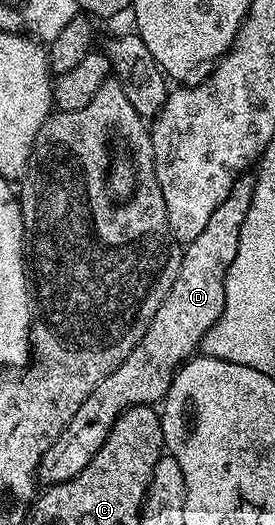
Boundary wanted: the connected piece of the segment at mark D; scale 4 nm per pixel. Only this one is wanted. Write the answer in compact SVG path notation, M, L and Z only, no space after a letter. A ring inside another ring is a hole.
M251 176L239 177L228 198L221 203L218 211L214 211L214 215L210 215L198 239L183 246L180 273L174 279L162 307L154 311L154 319L150 319L150 327L146 327L134 351L130 351L120 366L110 371L110 375L106 375L106 379L102 379L102 383L86 395L82 407L74 411L70 423L66 423L58 439L46 447L46 455L42 455L36 468L36 479L41 486L66 483L79 475L90 459L98 455L120 414L135 405L155 406L163 402L170 383L176 378L177 369L200 349L200 340L224 310L224 277L238 251L242 223L252 202L252 182Z

